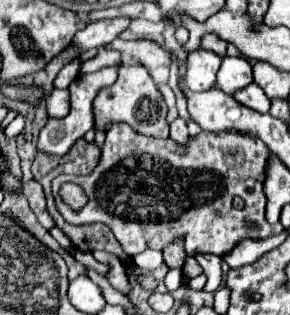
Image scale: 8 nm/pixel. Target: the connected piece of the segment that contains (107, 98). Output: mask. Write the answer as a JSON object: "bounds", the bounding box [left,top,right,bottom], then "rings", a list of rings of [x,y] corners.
{"bounds":[93,66,169,138],"rings":[[[127,66],[119,68],[117,82],[109,88],[103,88],[95,102],[93,102],[93,114],[95,114],[95,128],[99,132],[105,132],[109,126],[125,122],[135,132],[151,138],[169,138],[169,124],[165,122],[167,106],[163,102],[161,92],[157,90],[155,82],[151,80],[147,68],[141,66]]]}

